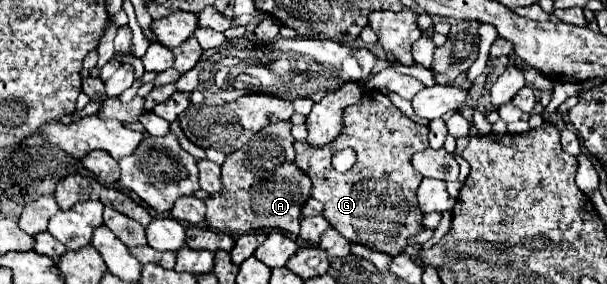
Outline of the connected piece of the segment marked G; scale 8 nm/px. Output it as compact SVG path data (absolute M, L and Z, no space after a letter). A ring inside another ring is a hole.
M361 98L357 104L345 108L343 124L345 124L343 134L331 146L311 148L311 146L307 146L307 142L295 142L297 166L311 178L311 184L313 184L311 196L323 204L323 216L329 220L329 224L339 234L343 234L349 242L359 242L373 250L395 256L395 254L403 252L403 248L407 246L407 240L411 236L421 232L423 214L417 208L415 192L417 192L417 186L421 184L423 176L419 176L419 172L415 172L415 168L411 164L411 156L415 152L429 148L429 140L427 140L429 130L427 130L427 126L421 126L421 124L413 122L411 118L403 116L389 98ZM347 146L359 148L359 156L357 156L355 166L347 174L341 174L341 172L335 172L335 168L331 166L331 156L335 154L335 150L343 150Z

